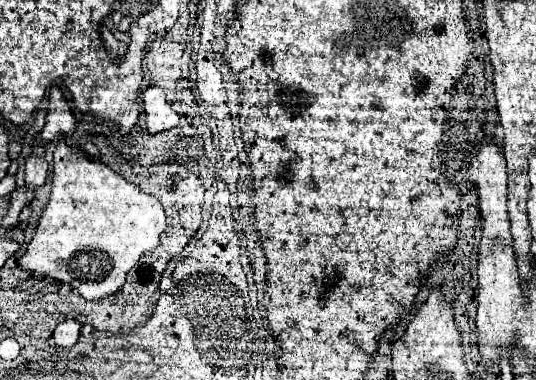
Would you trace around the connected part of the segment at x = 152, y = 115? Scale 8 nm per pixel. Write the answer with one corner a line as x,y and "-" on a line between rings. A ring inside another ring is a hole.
147,85
143,91
143,113
149,131
165,131
179,125
179,115
163,99
163,91
159,91
159,87

